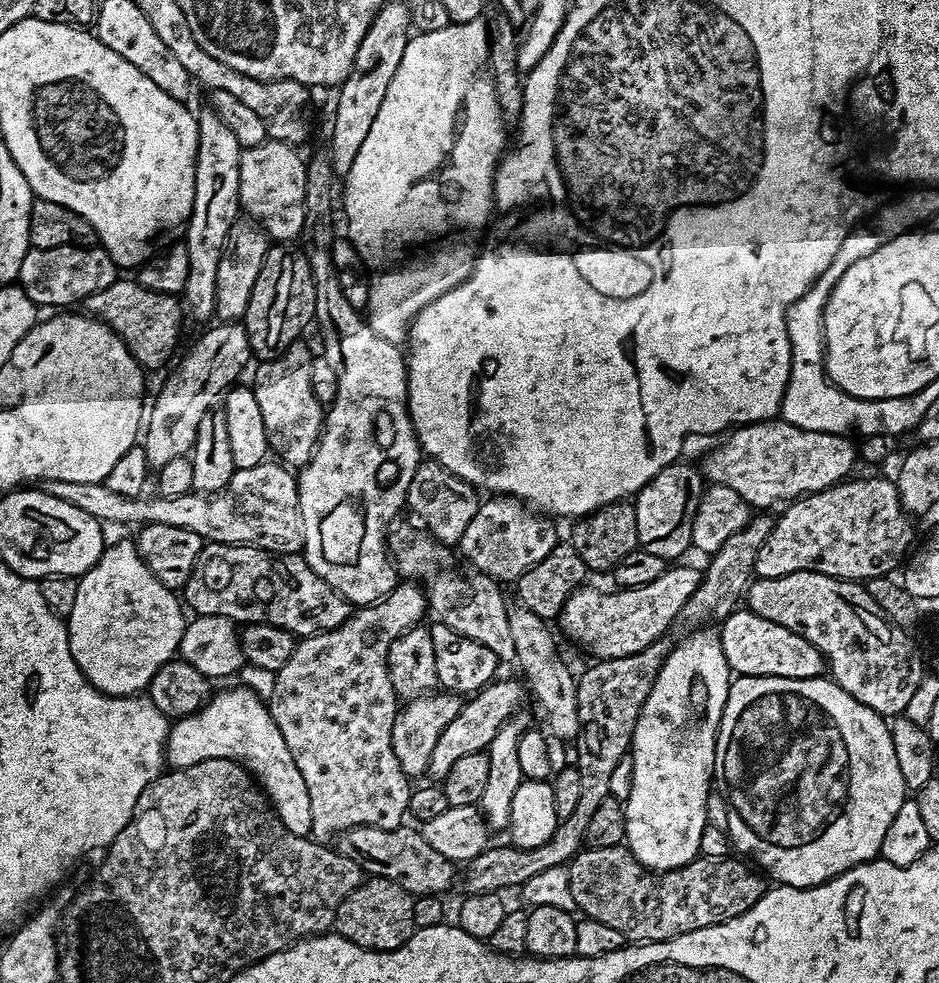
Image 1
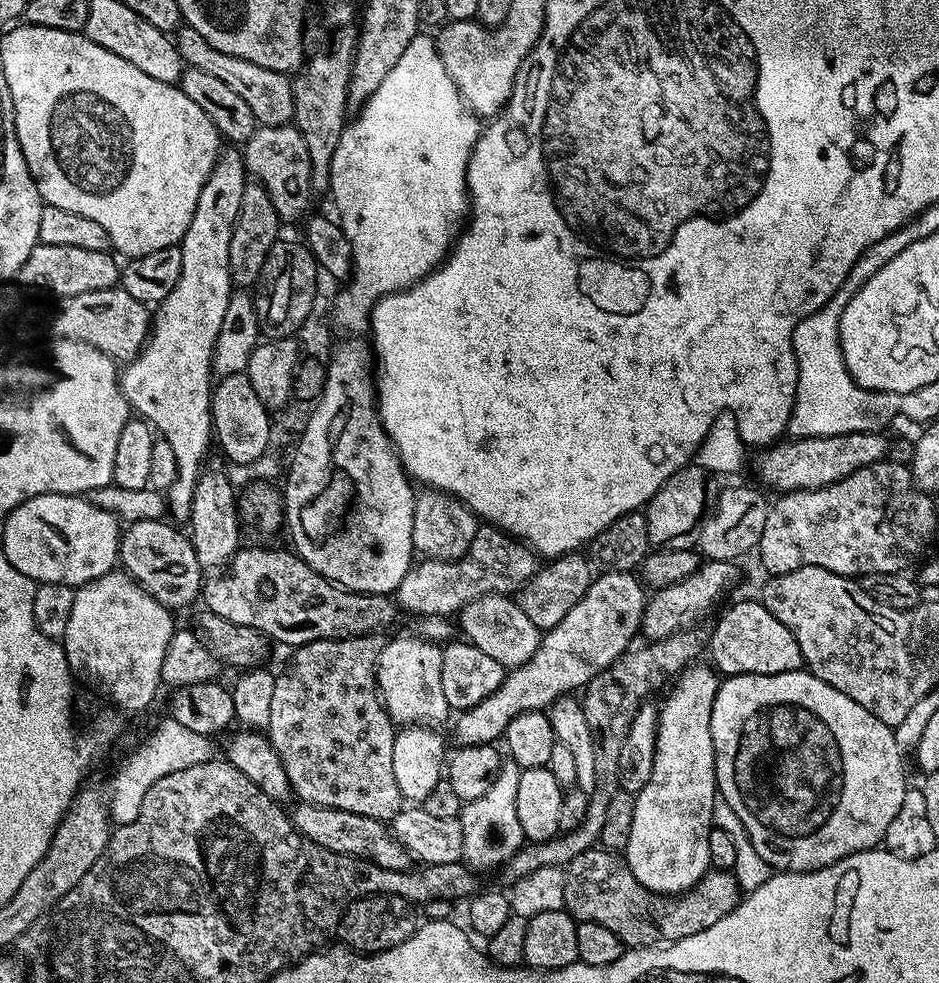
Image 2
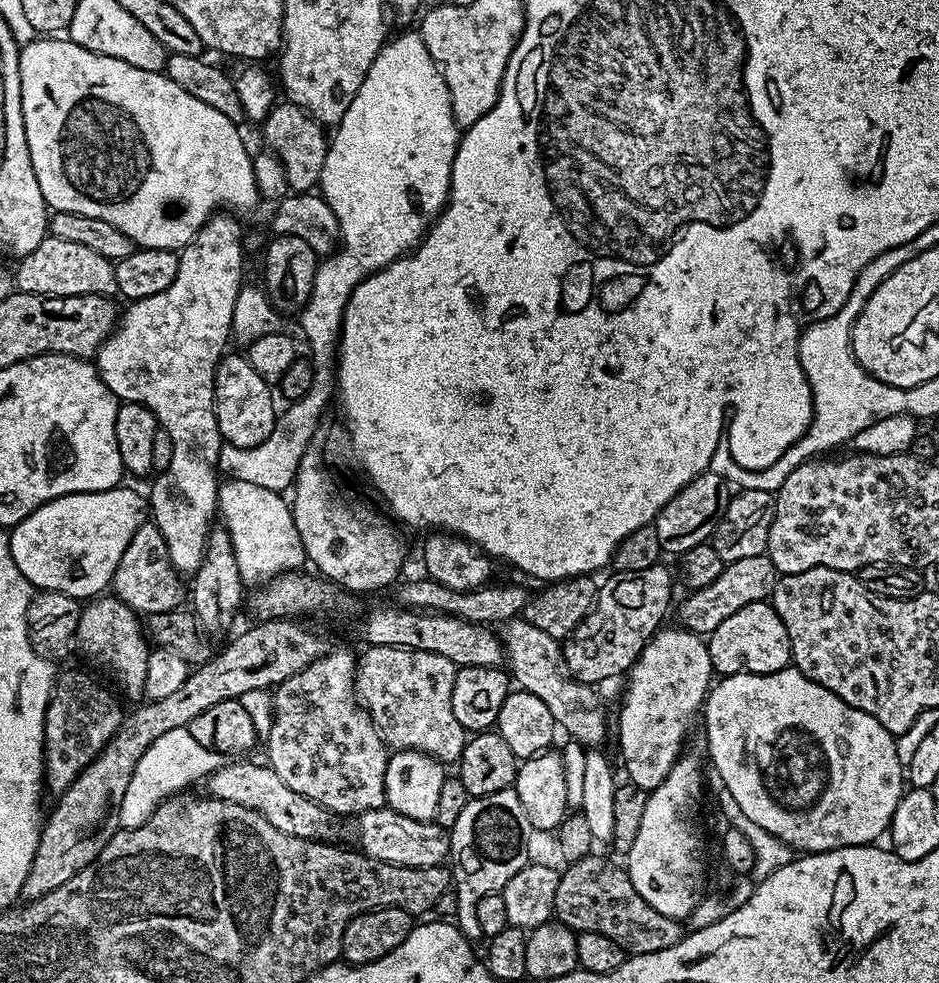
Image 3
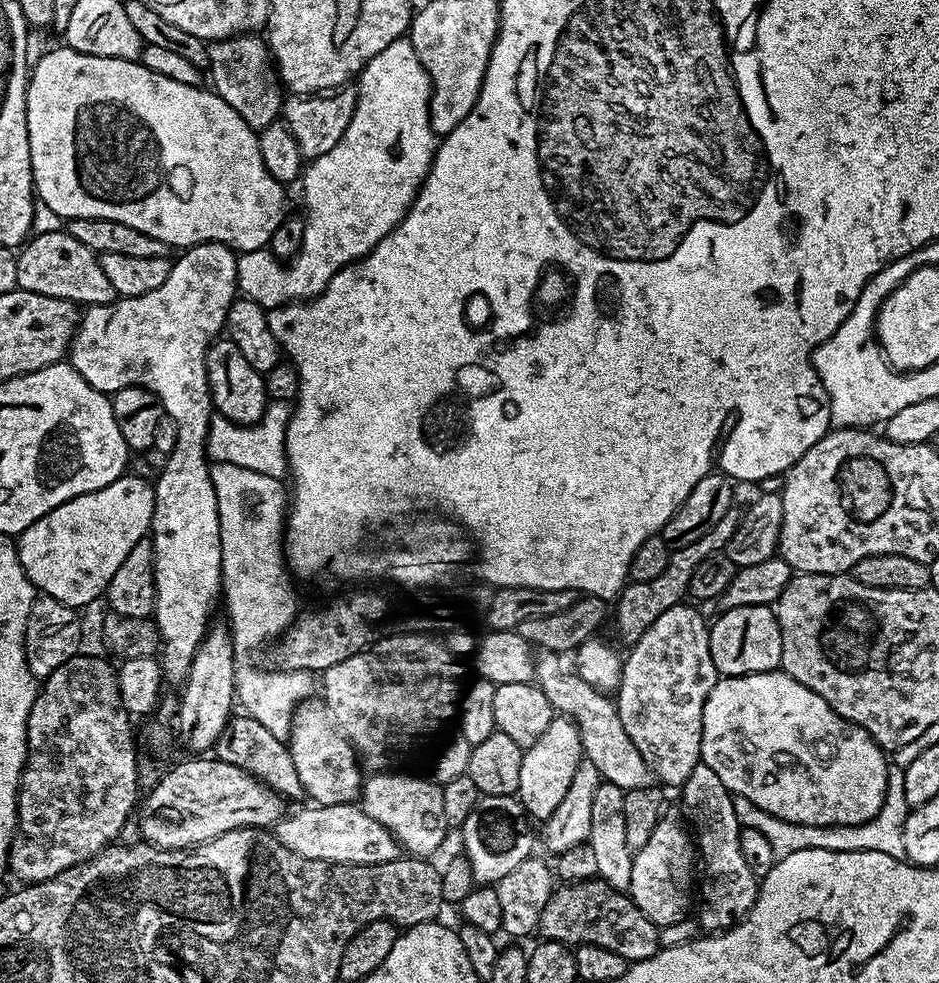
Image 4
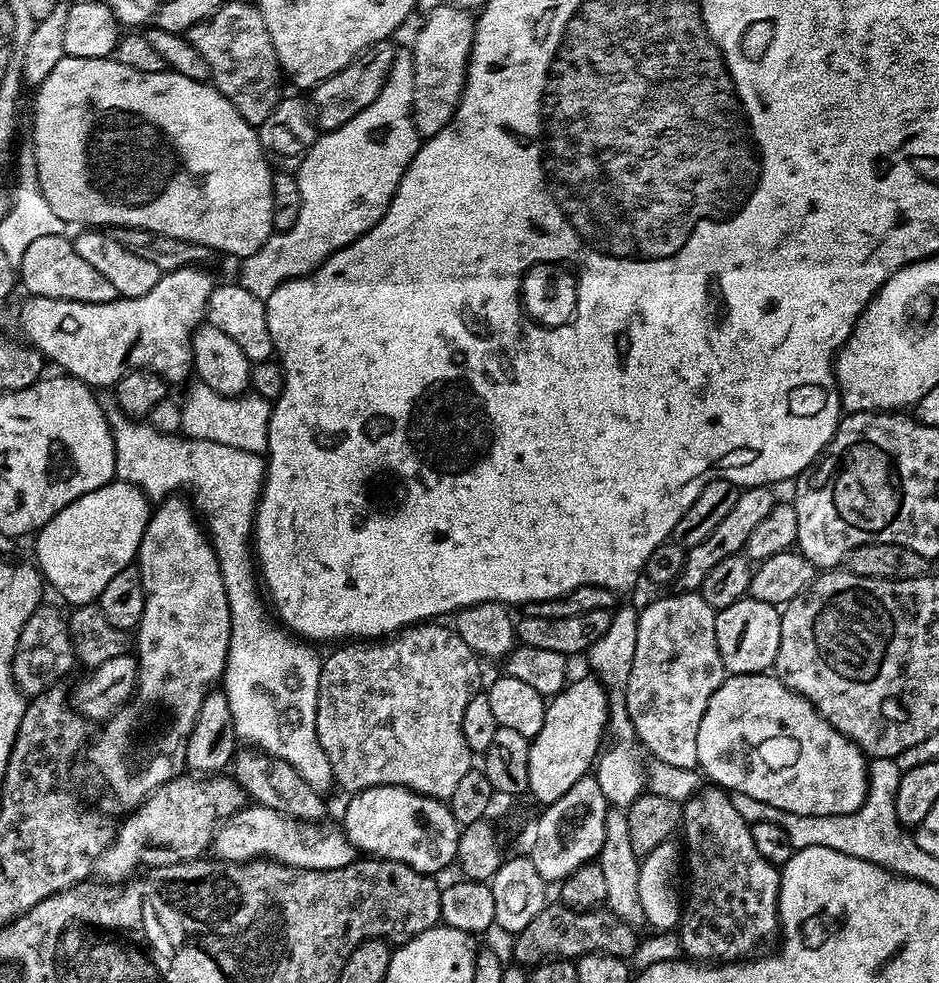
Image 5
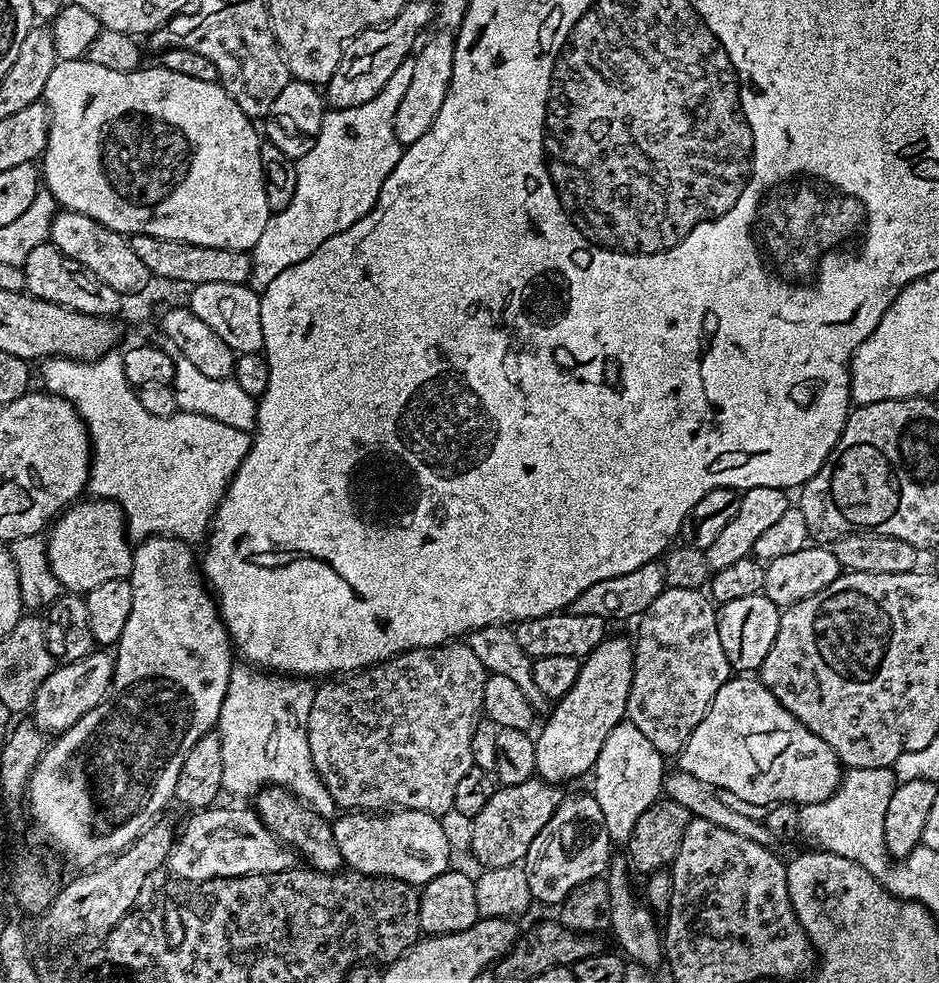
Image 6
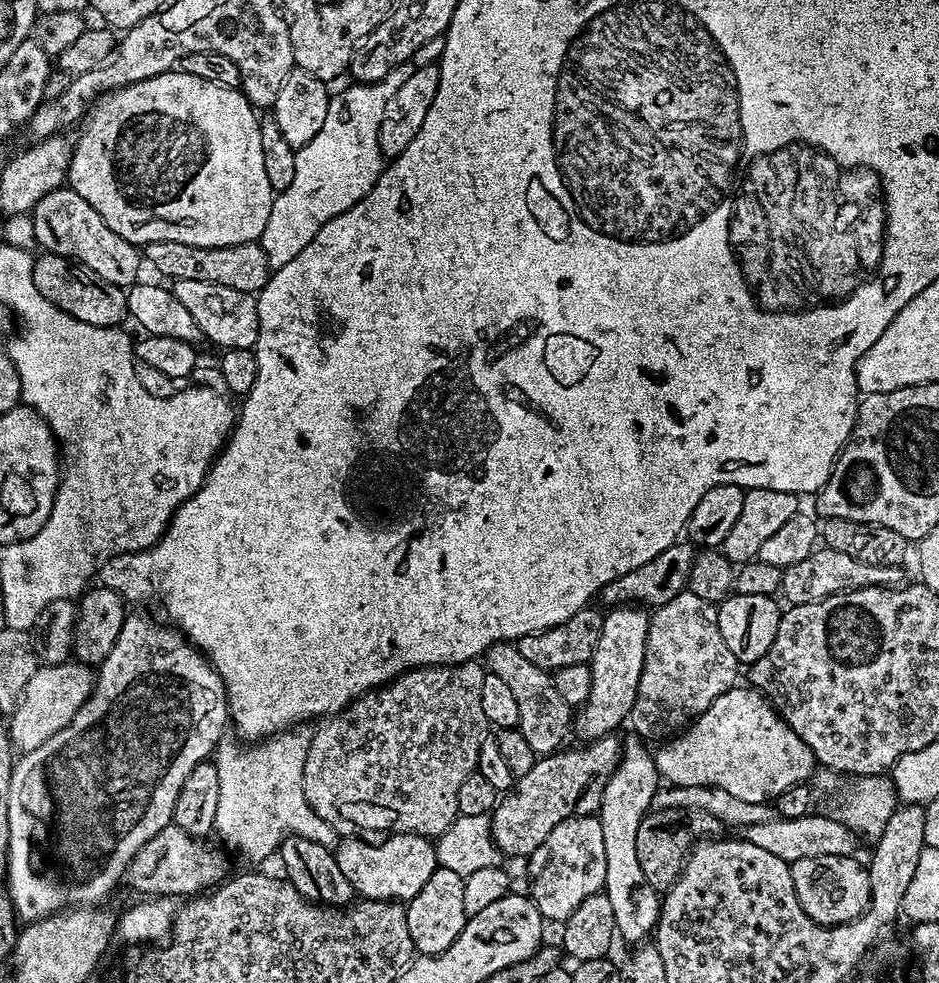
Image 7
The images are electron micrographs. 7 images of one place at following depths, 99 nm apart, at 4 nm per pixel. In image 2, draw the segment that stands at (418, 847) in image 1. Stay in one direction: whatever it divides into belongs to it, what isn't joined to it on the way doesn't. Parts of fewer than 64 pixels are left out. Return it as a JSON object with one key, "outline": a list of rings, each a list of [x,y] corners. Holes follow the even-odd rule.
{"outline":[[[300,802],[297,805],[297,808],[291,809],[290,812],[292,825],[303,836],[310,838],[310,842],[318,842],[318,846],[326,846],[326,850],[334,850],[334,854],[357,856],[388,870],[408,871],[410,867],[408,852],[402,846],[402,842],[398,842],[398,838],[385,821],[362,814],[350,814],[350,810],[323,808],[317,804]]]}

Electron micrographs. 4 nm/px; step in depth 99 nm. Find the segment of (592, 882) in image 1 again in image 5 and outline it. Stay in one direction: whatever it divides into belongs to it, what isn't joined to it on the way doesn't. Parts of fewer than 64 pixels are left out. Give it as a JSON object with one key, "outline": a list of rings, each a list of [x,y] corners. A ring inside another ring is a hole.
{"outline":[[[553,902],[530,921],[530,926],[515,933],[513,940],[516,941],[512,944],[512,956],[516,959],[513,961],[520,966],[535,966],[557,958],[575,961],[591,952],[631,958],[638,943],[636,934],[638,932],[635,927],[616,917],[607,907],[576,912],[572,908],[565,908],[559,902]]]}

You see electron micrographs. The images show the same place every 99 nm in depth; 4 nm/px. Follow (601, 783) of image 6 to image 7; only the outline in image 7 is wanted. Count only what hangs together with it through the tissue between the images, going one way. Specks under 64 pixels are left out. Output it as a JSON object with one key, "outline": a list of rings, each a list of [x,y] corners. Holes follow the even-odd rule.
{"outline":[[[636,736],[623,741],[619,766],[606,784],[598,813],[606,853],[606,882],[603,891],[613,907],[617,935],[633,944],[645,941],[655,931],[662,903],[661,895],[650,882],[646,882],[638,861],[638,829],[642,818],[651,811],[652,798],[662,780],[653,753],[643,746],[646,747]]]}

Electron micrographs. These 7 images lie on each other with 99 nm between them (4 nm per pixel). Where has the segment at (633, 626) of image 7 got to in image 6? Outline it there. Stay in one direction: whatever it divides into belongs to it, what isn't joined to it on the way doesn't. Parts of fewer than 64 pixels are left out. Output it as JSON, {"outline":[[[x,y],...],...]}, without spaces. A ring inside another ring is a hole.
{"outline":[[[612,636],[607,638],[594,649],[590,655],[583,657],[580,665],[580,673],[574,682],[574,686],[570,686],[570,690],[560,700],[555,701],[554,707],[547,713],[548,721],[540,728],[540,733],[535,733],[534,739],[536,741],[536,776],[539,779],[546,780],[550,784],[557,786],[563,785],[563,780],[572,780],[575,776],[580,776],[583,772],[591,773],[595,766],[595,760],[598,758],[599,751],[602,750],[602,744],[606,741],[607,735],[614,726],[625,719],[628,710],[628,699],[630,698],[630,682],[632,681],[632,653],[634,651],[634,644],[631,639],[627,640],[624,636]]]}

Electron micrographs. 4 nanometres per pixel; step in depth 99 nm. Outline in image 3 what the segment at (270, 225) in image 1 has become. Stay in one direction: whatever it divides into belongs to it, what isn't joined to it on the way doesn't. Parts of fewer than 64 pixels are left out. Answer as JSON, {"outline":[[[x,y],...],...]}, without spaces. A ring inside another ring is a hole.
{"outline":[[[291,102],[277,103],[262,122],[264,140],[279,156],[286,170],[286,182],[293,193],[311,193],[319,185],[322,166],[330,143],[325,125],[320,124],[304,109]]]}

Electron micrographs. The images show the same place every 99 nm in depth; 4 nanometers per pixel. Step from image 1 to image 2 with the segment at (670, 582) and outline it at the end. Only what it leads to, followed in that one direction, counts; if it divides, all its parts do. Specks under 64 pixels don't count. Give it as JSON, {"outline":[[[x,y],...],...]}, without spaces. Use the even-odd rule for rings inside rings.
{"outline":[[[705,559],[700,568],[690,574],[690,578],[682,578],[682,582],[674,582],[674,586],[655,589],[644,606],[643,635],[648,635],[645,637],[649,641],[664,640],[693,621],[703,621],[704,615],[727,594],[728,587],[735,582],[736,567],[731,560]]]}

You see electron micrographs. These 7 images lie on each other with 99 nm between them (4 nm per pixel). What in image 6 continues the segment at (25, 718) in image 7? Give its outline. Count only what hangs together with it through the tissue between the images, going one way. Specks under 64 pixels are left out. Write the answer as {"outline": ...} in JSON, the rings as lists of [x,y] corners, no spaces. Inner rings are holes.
{"outline":[[[94,650],[86,658],[70,660],[53,667],[46,682],[42,682],[37,690],[30,709],[31,719],[36,727],[48,734],[59,734],[74,726],[78,718],[94,710],[94,706],[104,703],[112,687],[114,669],[116,661],[113,653],[108,650]]]}

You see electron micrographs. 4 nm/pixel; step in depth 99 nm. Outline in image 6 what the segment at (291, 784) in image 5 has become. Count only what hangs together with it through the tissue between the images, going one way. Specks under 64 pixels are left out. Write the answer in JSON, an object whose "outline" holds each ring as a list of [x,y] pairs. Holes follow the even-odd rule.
{"outline":[[[269,786],[260,789],[254,797],[255,811],[265,826],[280,839],[280,843],[295,850],[299,859],[313,872],[341,871],[344,859],[338,850],[338,842],[332,833],[329,817],[319,816],[312,807],[299,800],[287,788]]]}

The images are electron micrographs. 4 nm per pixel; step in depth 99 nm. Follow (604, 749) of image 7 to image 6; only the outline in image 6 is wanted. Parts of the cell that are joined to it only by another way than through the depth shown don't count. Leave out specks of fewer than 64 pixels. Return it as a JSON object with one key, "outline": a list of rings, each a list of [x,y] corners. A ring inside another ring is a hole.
{"outline":[[[533,778],[526,782],[518,782],[518,786],[505,784],[497,787],[496,793],[486,802],[478,814],[471,817],[472,824],[472,856],[480,863],[481,869],[501,868],[511,864],[519,865],[523,861],[526,850],[530,850],[530,842],[538,838],[538,830],[554,818],[554,810],[566,798],[560,793],[557,785],[546,780]]]}

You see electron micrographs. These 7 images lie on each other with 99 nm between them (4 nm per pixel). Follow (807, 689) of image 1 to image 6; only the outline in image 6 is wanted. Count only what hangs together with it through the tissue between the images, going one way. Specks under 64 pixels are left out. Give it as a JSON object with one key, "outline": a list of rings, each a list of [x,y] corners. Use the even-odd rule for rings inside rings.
{"outline":[[[729,678],[714,694],[707,714],[698,722],[694,734],[686,742],[686,746],[678,757],[679,771],[694,774],[694,778],[702,778],[702,782],[713,784],[716,789],[730,790],[745,802],[771,806],[774,804],[817,804],[836,793],[840,784],[842,765],[818,734],[814,734],[764,684],[756,678]]]}

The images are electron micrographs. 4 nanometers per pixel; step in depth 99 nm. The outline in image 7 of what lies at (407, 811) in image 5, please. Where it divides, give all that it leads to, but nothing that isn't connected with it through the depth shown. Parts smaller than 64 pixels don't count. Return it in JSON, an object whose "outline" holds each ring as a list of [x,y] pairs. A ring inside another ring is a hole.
{"outline":[[[397,832],[383,837],[381,844],[367,844],[364,840],[344,840],[334,851],[338,867],[346,874],[353,893],[366,900],[395,900],[407,902],[426,886],[430,874],[438,867],[436,844],[427,836]]]}

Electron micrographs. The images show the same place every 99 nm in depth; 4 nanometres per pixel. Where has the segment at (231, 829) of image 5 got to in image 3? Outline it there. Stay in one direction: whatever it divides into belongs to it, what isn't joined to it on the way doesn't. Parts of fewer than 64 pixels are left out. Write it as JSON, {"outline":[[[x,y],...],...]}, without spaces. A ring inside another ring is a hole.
{"outline":[[[390,807],[361,812],[355,817],[356,840],[359,851],[375,860],[385,860],[398,866],[438,868],[450,856],[450,836],[442,825],[431,820],[406,818]]]}

